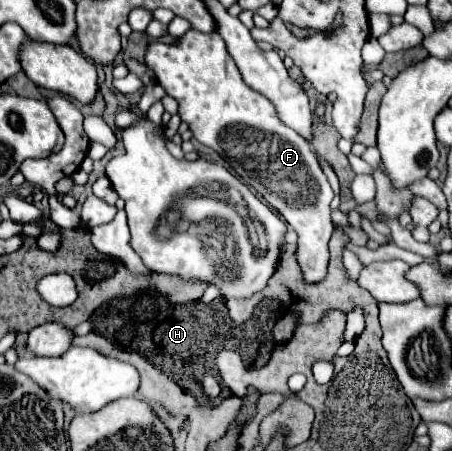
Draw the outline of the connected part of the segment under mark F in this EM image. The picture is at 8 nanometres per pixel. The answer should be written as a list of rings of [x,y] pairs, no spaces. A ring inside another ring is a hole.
[[[190,29],[186,35],[178,37],[176,43],[150,41],[144,55],[144,63],[150,71],[154,71],[156,83],[164,87],[166,95],[178,101],[178,115],[182,123],[190,127],[192,137],[202,145],[214,149],[222,159],[226,159],[230,167],[240,175],[240,179],[258,195],[262,195],[262,199],[270,207],[274,207],[286,219],[286,223],[298,233],[296,261],[302,269],[304,283],[312,285],[326,279],[330,259],[328,241],[334,231],[334,223],[330,217],[332,215],[330,201],[334,193],[310,141],[298,135],[294,129],[280,123],[280,119],[274,115],[276,113],[274,105],[242,81],[242,75],[218,33],[198,33],[196,29]]]

